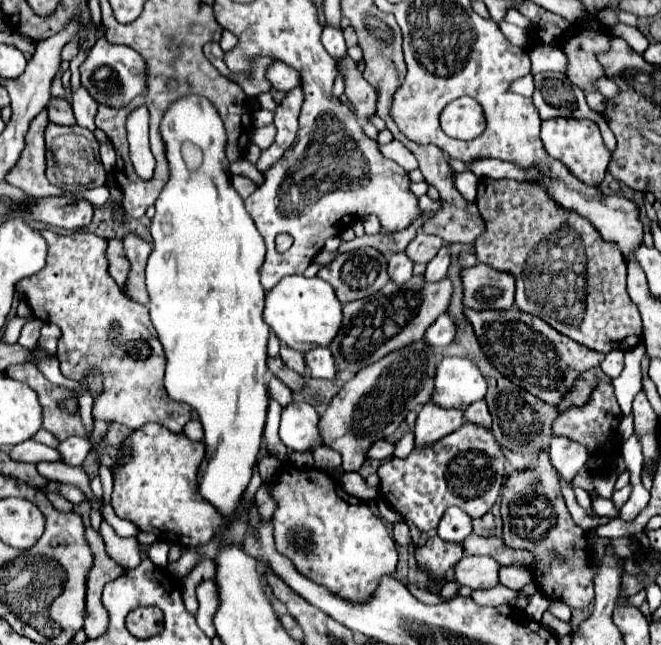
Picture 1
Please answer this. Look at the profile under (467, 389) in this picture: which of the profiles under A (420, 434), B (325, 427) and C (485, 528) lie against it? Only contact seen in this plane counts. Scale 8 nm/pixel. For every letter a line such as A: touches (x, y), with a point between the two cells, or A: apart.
A: touches (443, 407)
B: touches (433, 379)
C: apart

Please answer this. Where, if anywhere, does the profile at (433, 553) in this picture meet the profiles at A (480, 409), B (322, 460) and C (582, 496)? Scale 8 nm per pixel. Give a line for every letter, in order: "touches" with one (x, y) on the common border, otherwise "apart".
A: apart
B: apart
C: apart

